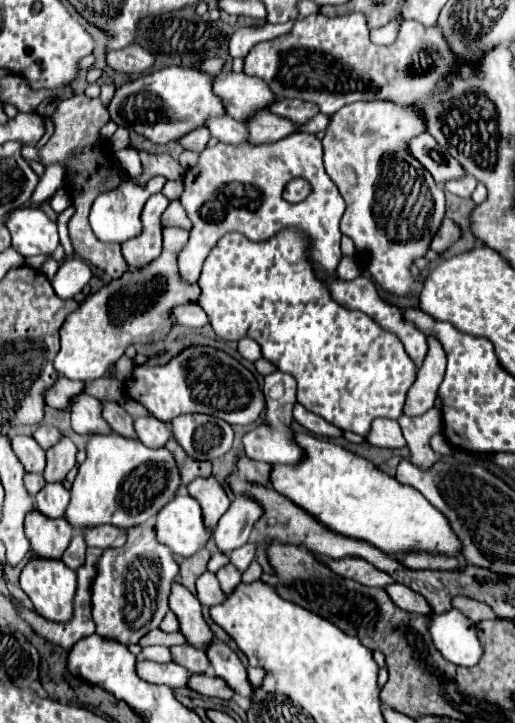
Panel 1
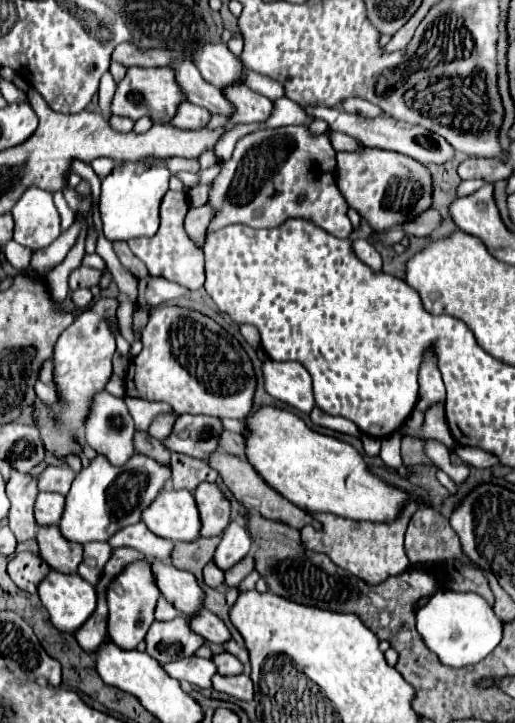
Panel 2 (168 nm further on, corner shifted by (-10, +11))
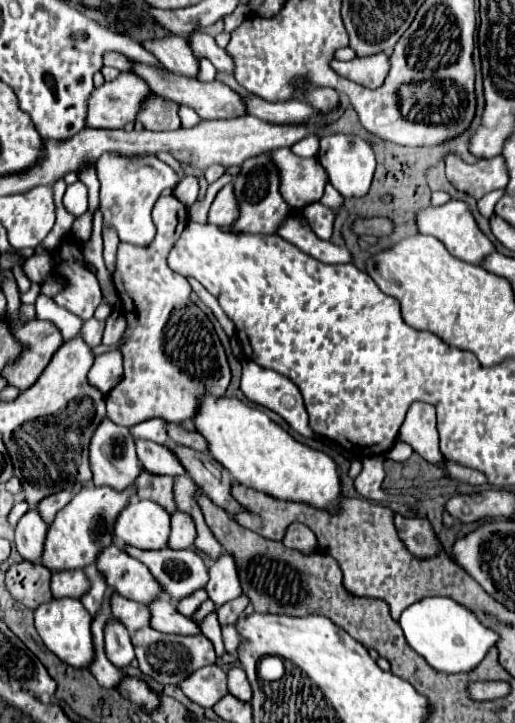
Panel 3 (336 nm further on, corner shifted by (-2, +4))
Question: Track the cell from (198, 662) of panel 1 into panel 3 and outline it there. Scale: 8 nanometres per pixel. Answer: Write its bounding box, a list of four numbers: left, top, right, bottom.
[228,666,252,702]

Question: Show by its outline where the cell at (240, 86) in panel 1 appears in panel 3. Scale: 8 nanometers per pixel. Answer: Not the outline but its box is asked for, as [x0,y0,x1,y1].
[140,36,198,78]

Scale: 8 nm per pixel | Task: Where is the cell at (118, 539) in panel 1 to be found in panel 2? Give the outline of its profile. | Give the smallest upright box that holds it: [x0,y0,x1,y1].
[108,521,174,559]

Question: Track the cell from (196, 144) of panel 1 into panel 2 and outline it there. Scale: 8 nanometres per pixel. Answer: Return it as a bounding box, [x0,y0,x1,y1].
[170,101,210,129]

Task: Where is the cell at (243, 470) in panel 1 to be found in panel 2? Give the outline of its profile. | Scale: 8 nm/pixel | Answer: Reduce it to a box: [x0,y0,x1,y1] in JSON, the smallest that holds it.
[220,431,246,459]

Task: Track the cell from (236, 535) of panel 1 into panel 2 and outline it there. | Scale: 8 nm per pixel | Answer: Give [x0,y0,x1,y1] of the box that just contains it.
[214,521,252,571]

